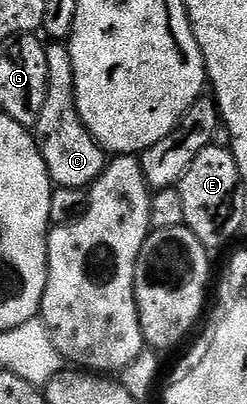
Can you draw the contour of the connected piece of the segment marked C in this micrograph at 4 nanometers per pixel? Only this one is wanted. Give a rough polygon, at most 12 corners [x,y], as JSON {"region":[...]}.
{"region":[[49,45],[34,127],[53,187],[87,191],[110,158],[78,116],[67,45]]}

